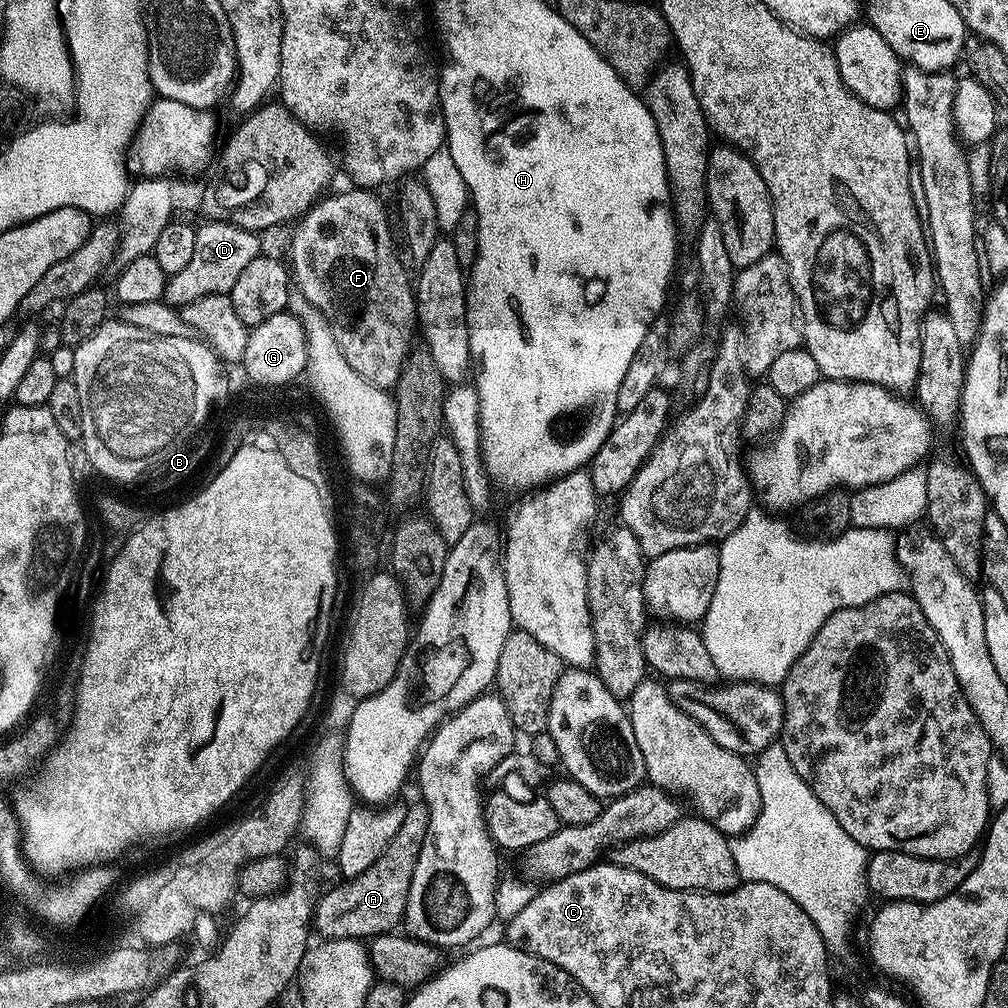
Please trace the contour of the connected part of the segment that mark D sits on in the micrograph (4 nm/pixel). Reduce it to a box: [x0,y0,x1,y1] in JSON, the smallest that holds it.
[164,220,262,310]

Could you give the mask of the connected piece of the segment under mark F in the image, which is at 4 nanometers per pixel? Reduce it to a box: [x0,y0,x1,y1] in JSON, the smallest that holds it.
[290,186,417,390]

